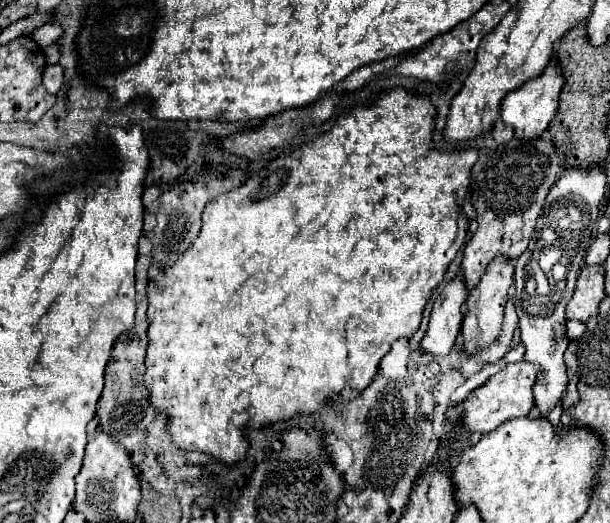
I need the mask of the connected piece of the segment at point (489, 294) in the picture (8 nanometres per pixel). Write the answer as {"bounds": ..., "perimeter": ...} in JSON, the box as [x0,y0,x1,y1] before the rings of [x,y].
{"bounds":[463,256,515,354],"perimeter":[[[497,256],[487,266],[487,272],[479,280],[479,284],[469,290],[469,298],[467,298],[465,310],[463,310],[465,312],[463,350],[467,354],[481,350],[481,348],[487,348],[493,344],[493,340],[497,340],[497,336],[501,332],[501,322],[503,322],[503,308],[505,308],[505,302],[509,298],[509,288],[513,284],[513,270],[515,268],[513,268],[511,260],[503,260],[503,256]]]}

